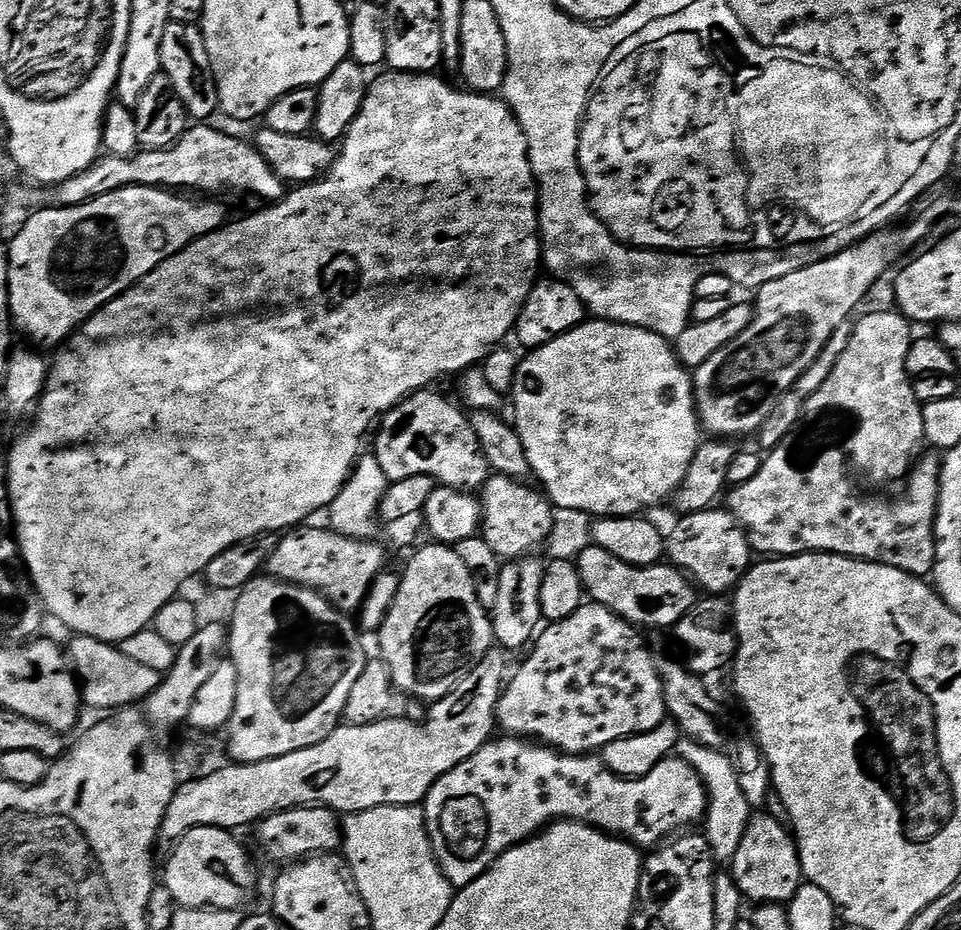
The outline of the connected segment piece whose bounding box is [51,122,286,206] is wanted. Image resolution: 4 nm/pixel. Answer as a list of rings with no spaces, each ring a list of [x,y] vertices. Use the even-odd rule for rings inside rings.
[[[196,122],[189,127],[187,132],[178,138],[168,148],[149,148],[141,150],[135,156],[110,156],[101,155],[99,160],[95,160],[82,174],[70,178],[66,182],[55,185],[51,189],[52,196],[57,205],[71,206],[73,204],[84,204],[96,196],[101,196],[107,192],[113,192],[119,188],[130,188],[139,186],[141,188],[167,188],[169,190],[192,190],[188,188],[197,188],[200,194],[220,194],[216,192],[237,192],[238,195],[244,196],[248,204],[252,206],[267,206],[276,204],[279,200],[284,199],[286,195],[286,182],[270,170],[266,158],[256,149],[255,143],[239,140],[236,136],[231,136],[228,132],[219,132],[213,125],[208,122]]]

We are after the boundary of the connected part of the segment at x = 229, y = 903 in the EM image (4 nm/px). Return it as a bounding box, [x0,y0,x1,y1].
[162,828,256,910]

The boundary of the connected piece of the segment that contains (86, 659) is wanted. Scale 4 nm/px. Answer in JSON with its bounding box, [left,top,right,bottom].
[66,635,161,710]

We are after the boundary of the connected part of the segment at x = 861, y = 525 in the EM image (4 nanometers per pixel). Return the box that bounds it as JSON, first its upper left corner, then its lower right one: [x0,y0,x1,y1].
[726,448,941,578]

